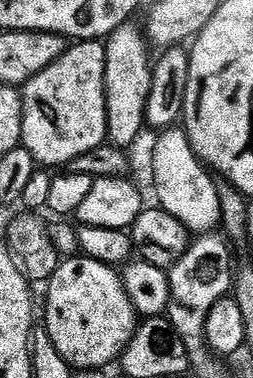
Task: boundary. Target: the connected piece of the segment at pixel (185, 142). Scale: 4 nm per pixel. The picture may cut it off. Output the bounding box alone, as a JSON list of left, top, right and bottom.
[153,126,222,234]

